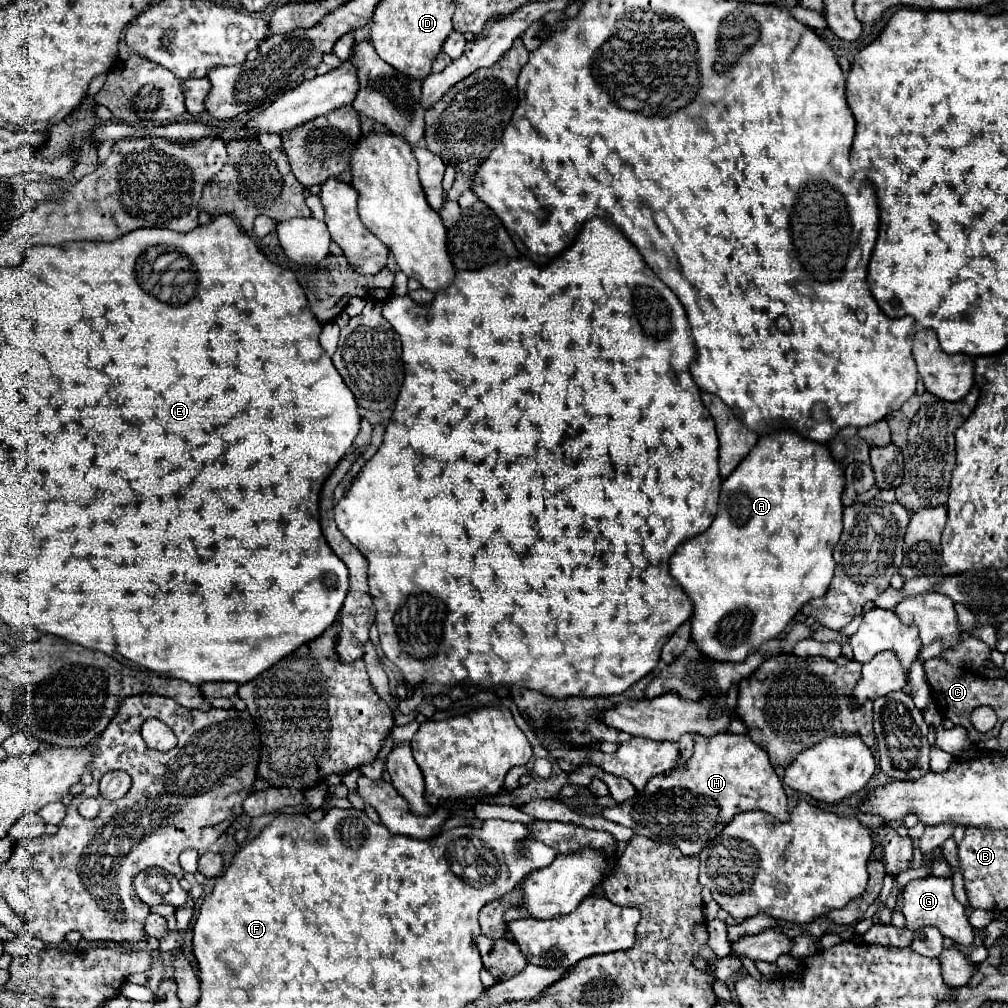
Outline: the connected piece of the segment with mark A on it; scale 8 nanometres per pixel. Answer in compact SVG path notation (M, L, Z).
M792 431L772 433L724 479L712 525L686 541L670 557L670 575L692 601L692 643L716 663L742 663L750 653L778 637L804 603L824 595L834 577L834 545L842 533L842 469L820 443L808 443Z

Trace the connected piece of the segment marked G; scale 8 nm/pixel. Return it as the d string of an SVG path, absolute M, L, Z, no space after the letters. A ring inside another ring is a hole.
M928 875L928 877L922 877L922 879L914 879L904 887L902 897L904 897L902 913L906 917L908 929L916 931L920 927L934 925L934 927L940 929L940 933L944 937L950 937L958 945L970 945L974 941L974 927L968 923L964 907L954 897L954 883L952 883L950 877Z

